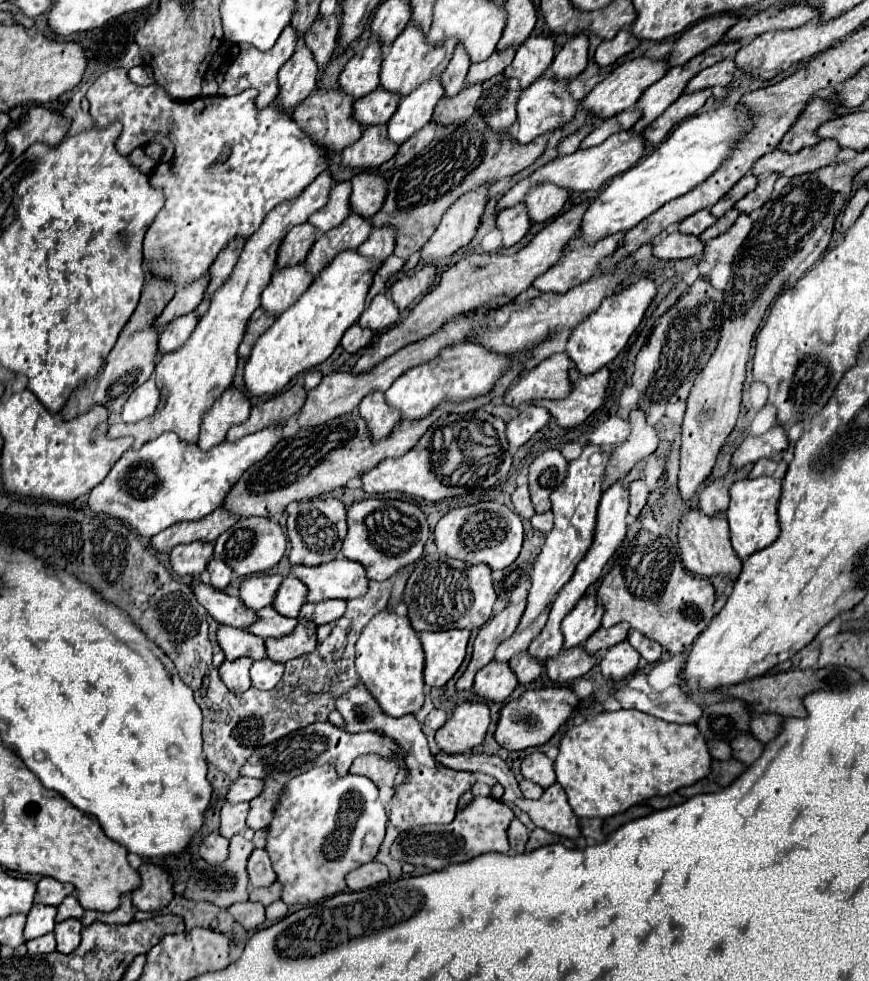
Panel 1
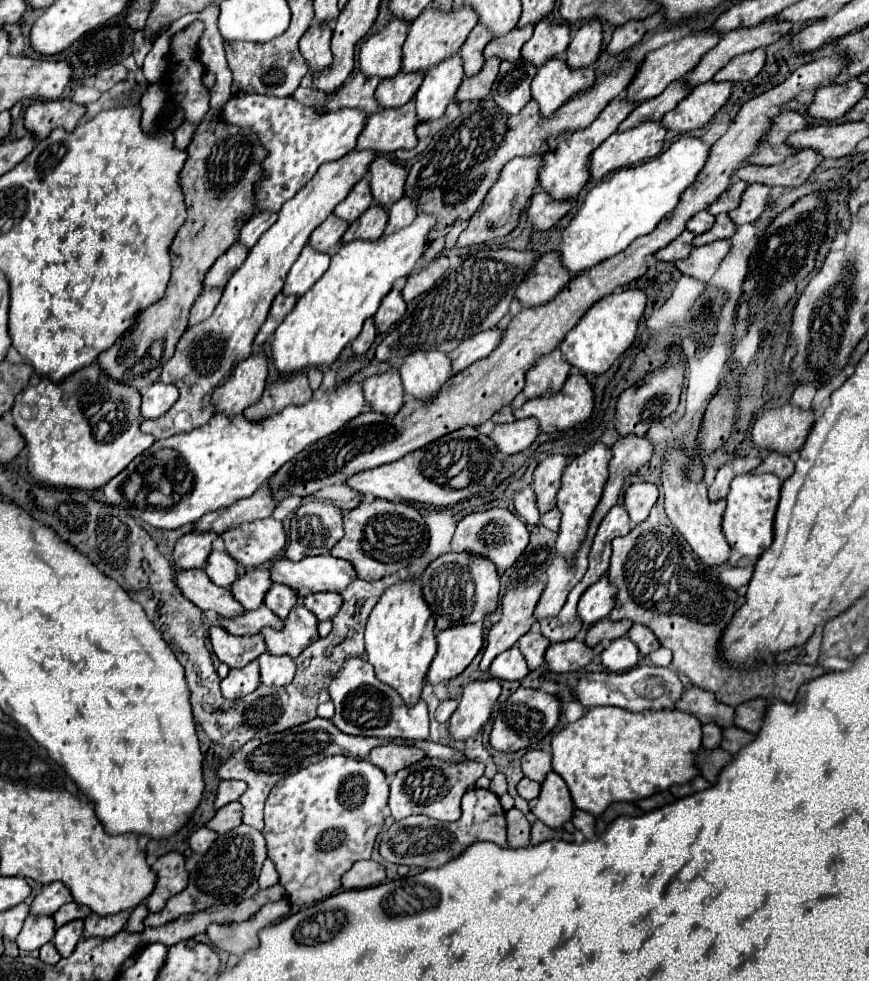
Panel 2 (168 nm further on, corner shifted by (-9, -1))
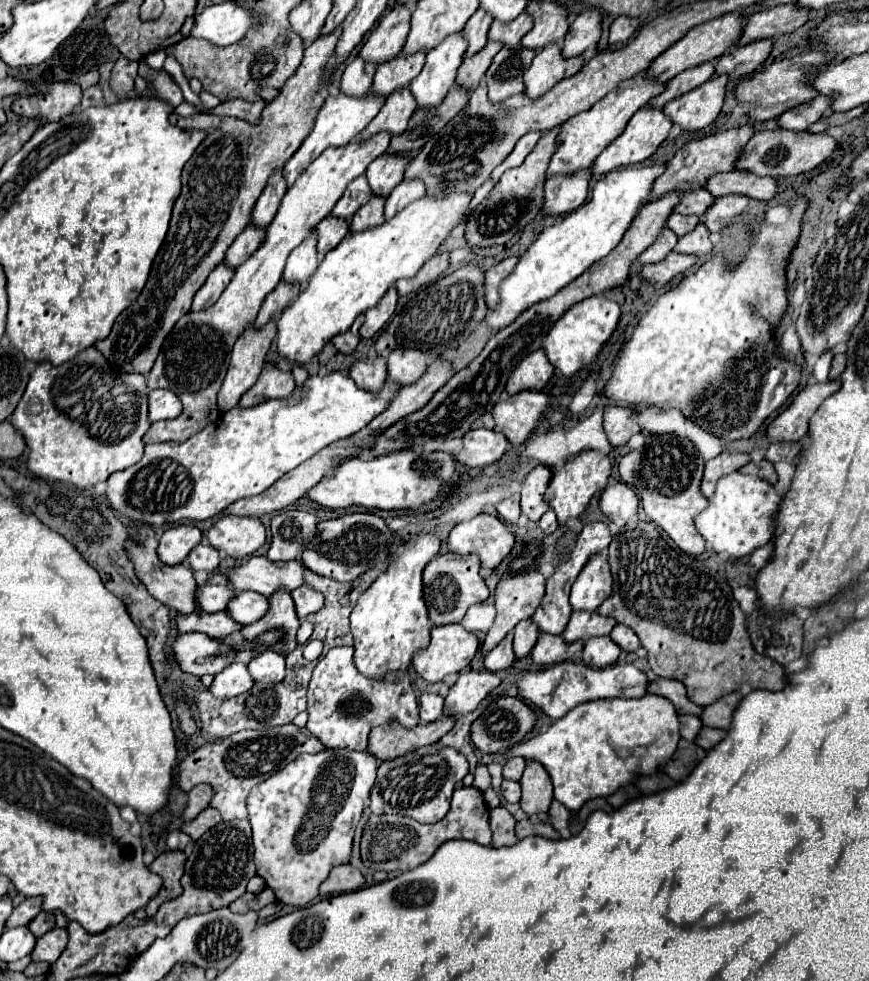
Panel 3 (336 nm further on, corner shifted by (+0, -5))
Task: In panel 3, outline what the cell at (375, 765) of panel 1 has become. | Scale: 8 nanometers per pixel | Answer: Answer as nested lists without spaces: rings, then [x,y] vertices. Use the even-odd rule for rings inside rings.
[[[438,719],[432,723],[420,723],[414,729],[404,729],[400,725],[374,727],[368,739],[368,753],[378,761],[390,761],[402,757],[420,747],[440,741],[454,725],[454,719]]]

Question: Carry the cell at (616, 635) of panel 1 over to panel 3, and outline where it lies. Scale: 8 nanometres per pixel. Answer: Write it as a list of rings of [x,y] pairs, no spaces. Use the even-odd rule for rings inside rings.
[[[574,611],[568,627],[564,629],[564,639],[568,643],[574,643],[574,641],[586,641],[592,637],[610,635],[614,625],[616,619],[612,617],[602,617],[598,613],[588,613],[588,611]]]

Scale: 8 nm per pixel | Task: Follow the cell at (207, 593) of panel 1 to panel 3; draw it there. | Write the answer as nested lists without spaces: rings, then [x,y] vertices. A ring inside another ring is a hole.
[[[142,525],[142,527],[140,527],[140,541],[128,539],[128,541],[126,541],[126,547],[128,547],[130,559],[132,559],[134,567],[136,567],[138,579],[146,585],[148,593],[152,593],[154,599],[158,599],[160,603],[164,603],[166,607],[170,607],[172,611],[178,611],[178,613],[182,613],[182,615],[188,615],[188,613],[200,609],[200,605],[198,605],[198,601],[196,601],[198,583],[196,583],[196,579],[194,579],[194,573],[192,573],[190,567],[186,567],[186,565],[168,567],[168,565],[164,565],[164,563],[158,559],[158,555],[156,555],[158,541],[156,541],[156,533],[154,533],[152,527]]]

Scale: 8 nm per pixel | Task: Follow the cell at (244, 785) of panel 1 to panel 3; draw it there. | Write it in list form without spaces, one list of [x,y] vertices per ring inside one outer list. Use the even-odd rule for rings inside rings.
[[[196,785],[190,793],[188,793],[188,807],[184,811],[184,819],[192,821],[196,819],[212,801],[214,797],[214,789],[210,785]]]

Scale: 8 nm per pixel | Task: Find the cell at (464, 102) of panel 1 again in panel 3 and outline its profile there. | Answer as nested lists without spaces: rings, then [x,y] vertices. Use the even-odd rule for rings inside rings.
[[[486,43],[486,47],[474,55],[474,59],[464,59],[460,69],[458,69],[458,77],[456,77],[456,85],[464,87],[468,91],[476,89],[480,79],[484,77],[486,69],[490,67],[494,55],[500,51],[500,43]]]

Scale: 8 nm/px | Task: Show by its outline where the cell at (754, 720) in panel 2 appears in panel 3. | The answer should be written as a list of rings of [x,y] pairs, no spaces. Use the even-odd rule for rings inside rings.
[[[732,693],[722,697],[720,701],[708,705],[702,713],[702,723],[706,727],[716,727],[716,729],[728,729],[732,723],[732,715],[738,707],[738,703],[742,701],[742,693]]]

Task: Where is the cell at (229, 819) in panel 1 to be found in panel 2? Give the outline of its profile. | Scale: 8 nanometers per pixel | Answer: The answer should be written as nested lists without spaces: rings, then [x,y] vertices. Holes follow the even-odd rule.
[[[233,801],[233,803],[221,807],[221,809],[215,813],[215,817],[209,819],[205,825],[207,825],[209,829],[213,829],[215,833],[223,835],[223,833],[235,829],[239,823],[241,823],[241,805],[239,805],[237,801]]]

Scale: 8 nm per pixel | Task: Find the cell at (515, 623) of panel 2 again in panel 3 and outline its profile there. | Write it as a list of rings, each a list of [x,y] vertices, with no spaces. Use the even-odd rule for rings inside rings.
[[[538,571],[510,577],[498,583],[494,595],[496,621],[482,643],[482,655],[492,651],[516,627],[516,623],[534,615],[544,597],[544,587],[546,579]]]

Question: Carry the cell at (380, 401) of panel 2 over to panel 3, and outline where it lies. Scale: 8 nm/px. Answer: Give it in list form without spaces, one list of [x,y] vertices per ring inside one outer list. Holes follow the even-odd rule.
[[[376,357],[374,361],[356,361],[350,367],[350,379],[364,391],[370,393],[380,393],[386,379],[388,379],[388,371],[386,371],[386,359],[384,357]]]

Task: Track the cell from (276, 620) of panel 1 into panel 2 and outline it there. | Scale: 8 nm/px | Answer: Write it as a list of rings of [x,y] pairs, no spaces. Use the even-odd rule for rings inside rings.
[[[259,607],[257,611],[245,611],[245,615],[237,615],[233,619],[217,619],[219,625],[231,635],[255,635],[263,627],[283,627],[283,621],[269,611],[267,607]]]

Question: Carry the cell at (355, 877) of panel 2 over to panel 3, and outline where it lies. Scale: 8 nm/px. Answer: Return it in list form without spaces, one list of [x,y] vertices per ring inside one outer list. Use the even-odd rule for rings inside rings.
[[[338,865],[332,869],[330,877],[320,885],[322,895],[338,895],[364,887],[364,875],[352,865]]]

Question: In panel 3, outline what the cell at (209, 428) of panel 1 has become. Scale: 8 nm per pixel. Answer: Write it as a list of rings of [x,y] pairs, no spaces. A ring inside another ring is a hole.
[[[272,319],[262,329],[248,327],[236,341],[230,357],[230,367],[224,383],[218,391],[219,411],[230,411],[238,405],[240,397],[256,383],[260,371],[264,369],[264,359],[276,337],[276,321]]]

